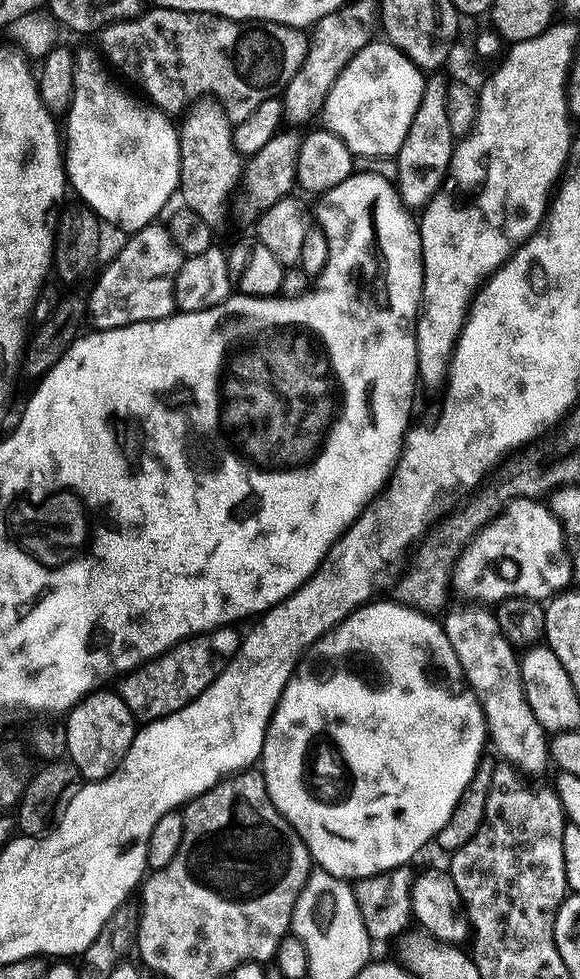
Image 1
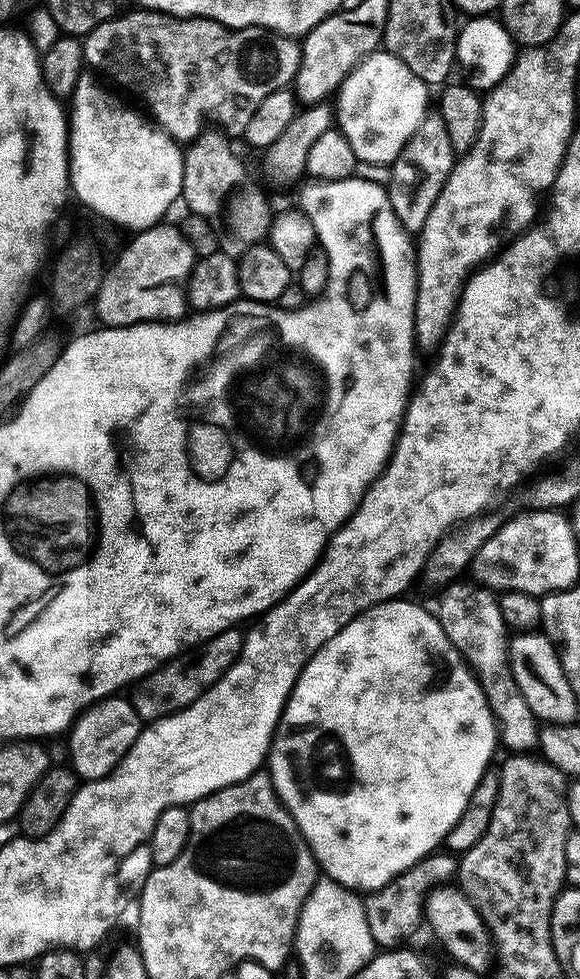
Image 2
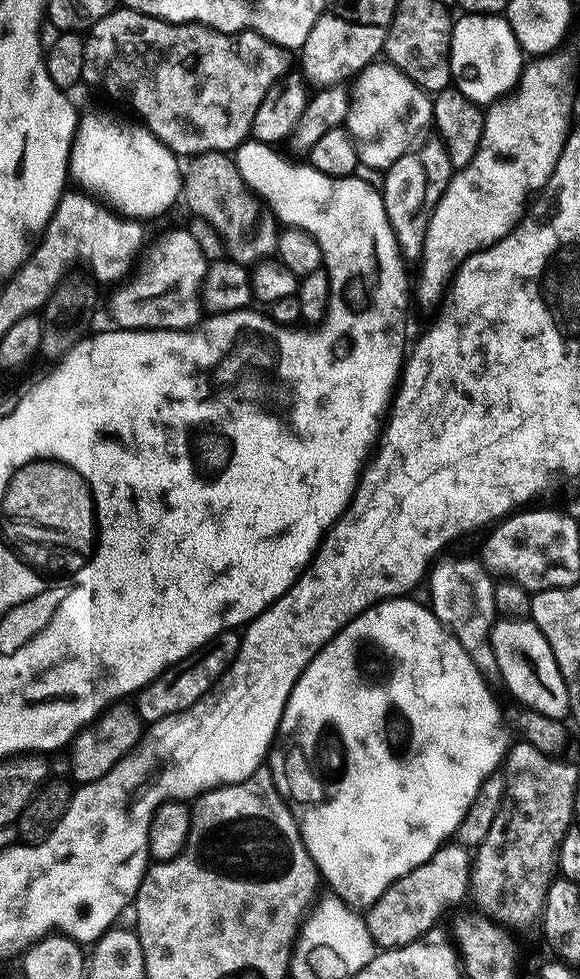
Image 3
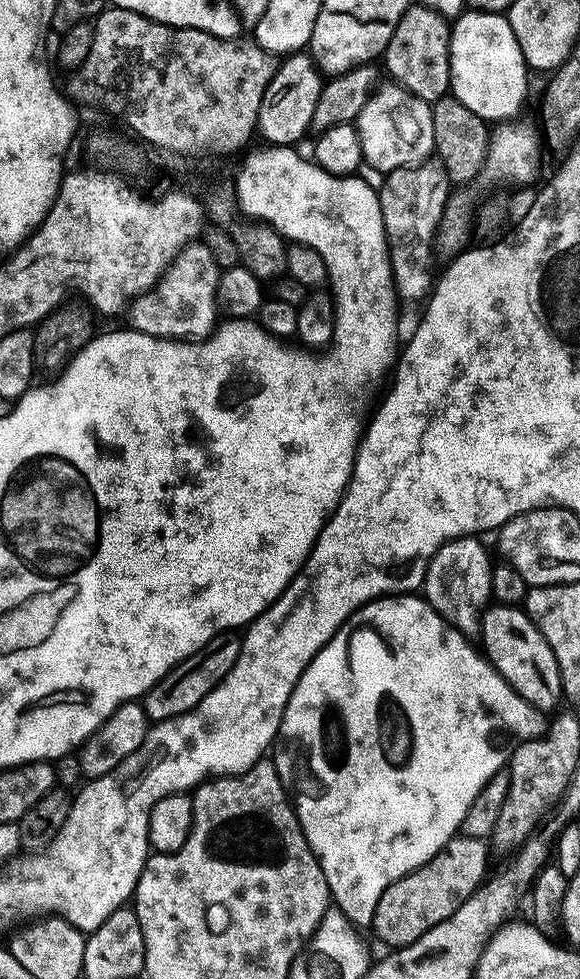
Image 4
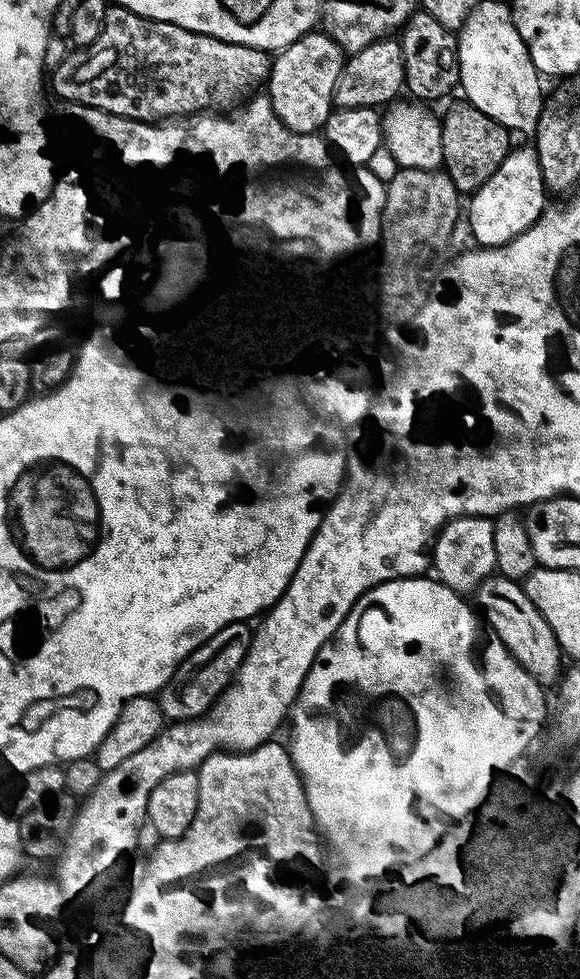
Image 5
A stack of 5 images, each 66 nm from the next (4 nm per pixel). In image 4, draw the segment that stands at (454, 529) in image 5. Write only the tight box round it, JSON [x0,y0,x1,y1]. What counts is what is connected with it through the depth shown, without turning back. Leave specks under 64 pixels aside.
[422,535,494,638]

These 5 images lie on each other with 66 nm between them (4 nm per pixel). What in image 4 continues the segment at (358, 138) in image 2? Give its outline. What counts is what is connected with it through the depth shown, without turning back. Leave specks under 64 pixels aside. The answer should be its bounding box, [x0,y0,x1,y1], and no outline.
[354,82,436,174]

